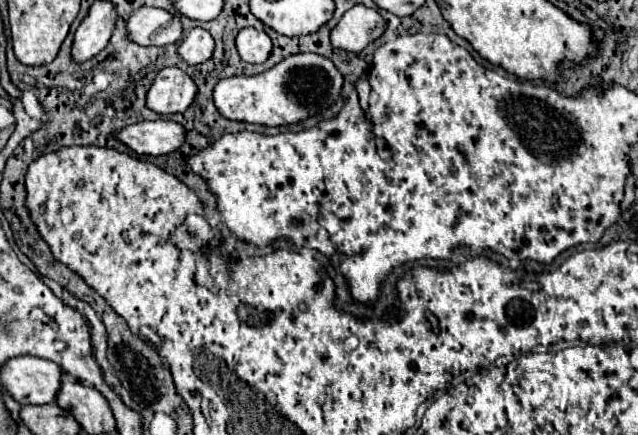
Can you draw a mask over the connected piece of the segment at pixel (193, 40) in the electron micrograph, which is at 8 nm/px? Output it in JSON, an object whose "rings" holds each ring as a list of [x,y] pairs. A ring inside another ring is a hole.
{"rings":[[[193,28],[179,44],[177,54],[187,62],[187,64],[203,64],[205,60],[211,58],[215,48],[215,42],[211,34],[203,28]]]}

